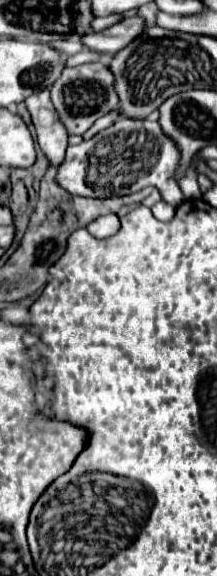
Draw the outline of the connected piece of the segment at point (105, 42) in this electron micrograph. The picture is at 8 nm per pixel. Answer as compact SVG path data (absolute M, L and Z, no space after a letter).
M139 16L121 20L101 32L89 32L81 38L83 46L99 52L99 54L115 54L121 46L127 46L127 42L131 42L131 38L135 38L135 34L139 34L139 30L143 30L143 20Z

